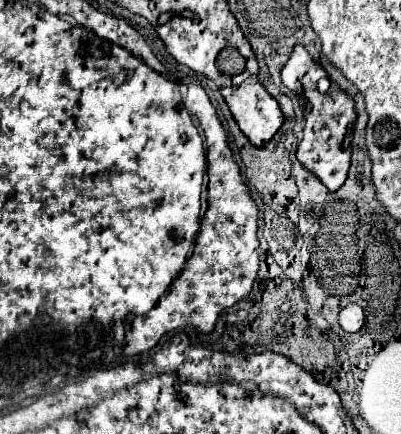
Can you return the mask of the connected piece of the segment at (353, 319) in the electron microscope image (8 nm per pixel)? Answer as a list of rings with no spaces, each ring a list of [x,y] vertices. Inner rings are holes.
[[[359,304],[345,306],[339,314],[339,324],[345,332],[359,332],[363,326],[363,320],[365,320],[365,314],[363,314],[363,308]]]

